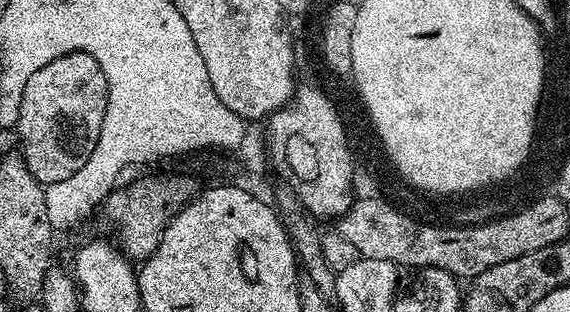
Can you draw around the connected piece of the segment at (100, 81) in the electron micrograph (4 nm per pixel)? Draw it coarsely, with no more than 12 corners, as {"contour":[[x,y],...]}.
{"contour":[[87,52],[28,78],[16,133],[44,186],[96,150],[109,97]]}

